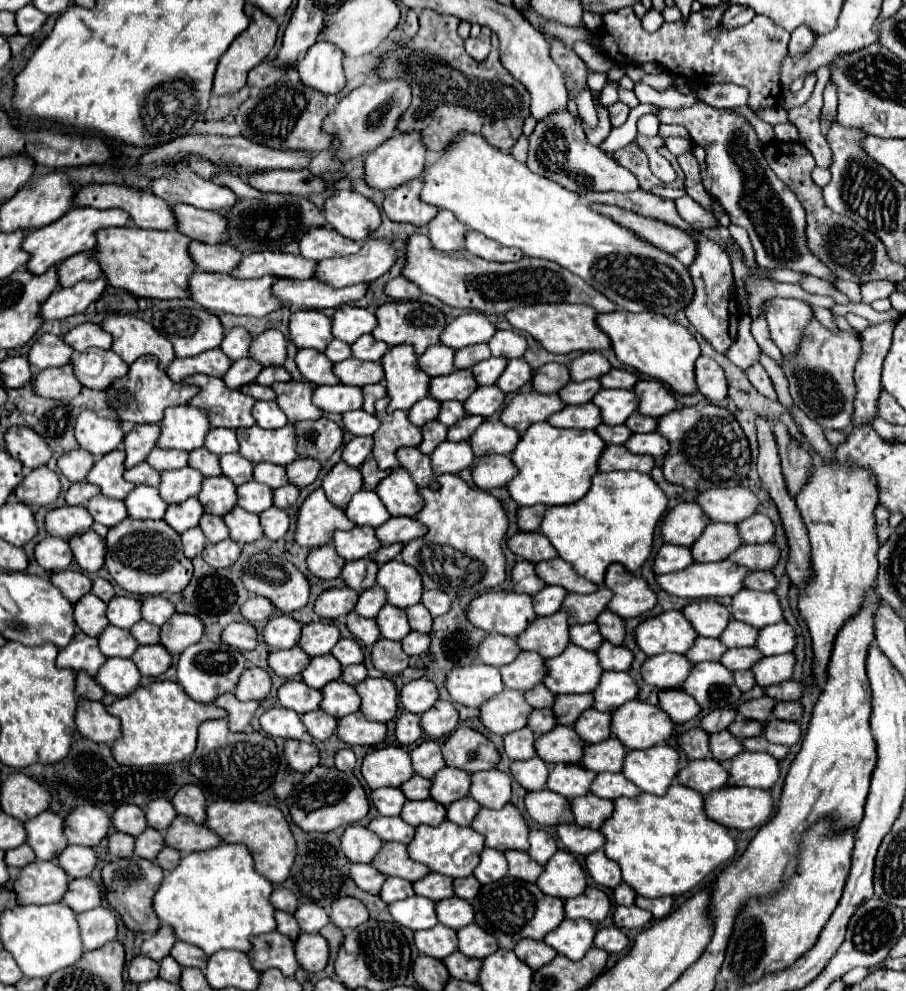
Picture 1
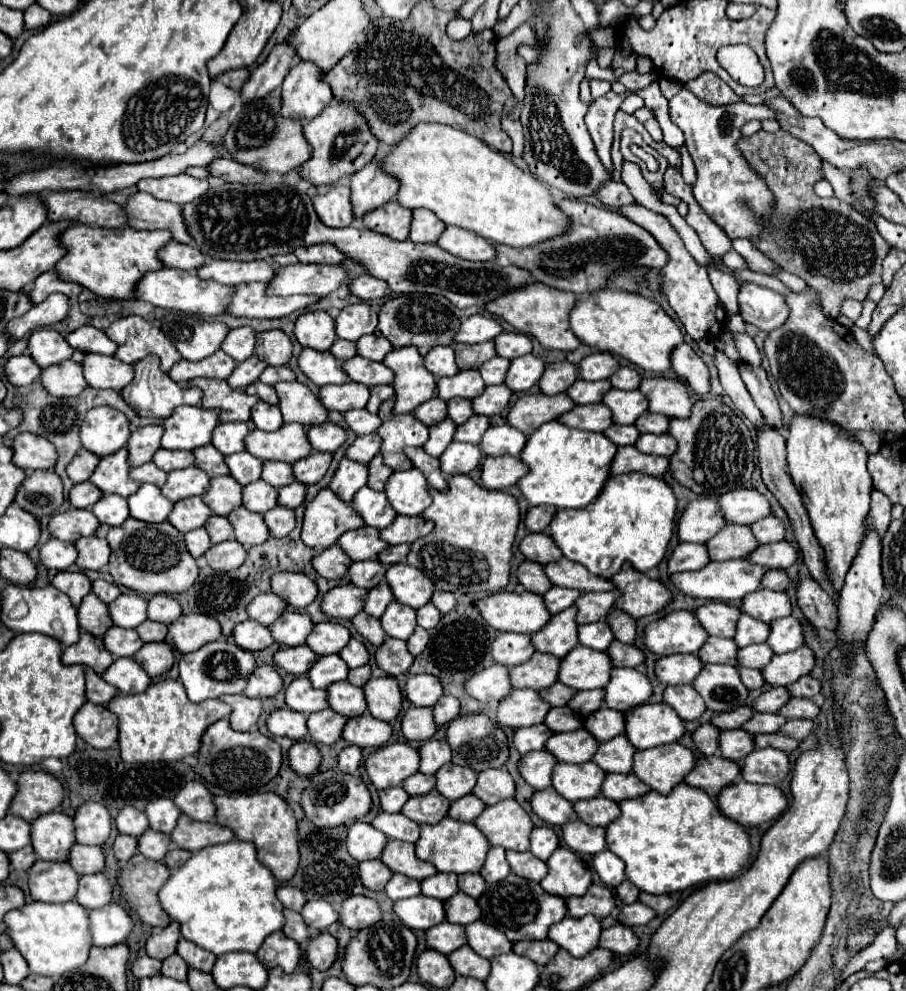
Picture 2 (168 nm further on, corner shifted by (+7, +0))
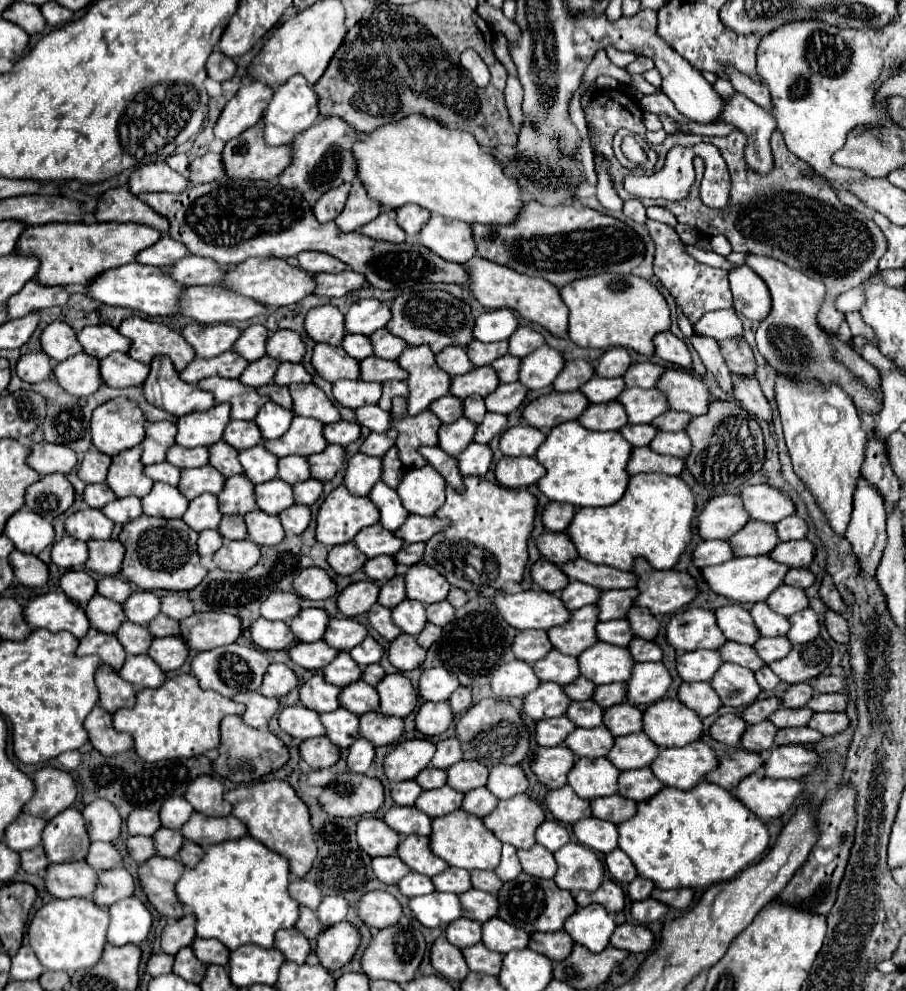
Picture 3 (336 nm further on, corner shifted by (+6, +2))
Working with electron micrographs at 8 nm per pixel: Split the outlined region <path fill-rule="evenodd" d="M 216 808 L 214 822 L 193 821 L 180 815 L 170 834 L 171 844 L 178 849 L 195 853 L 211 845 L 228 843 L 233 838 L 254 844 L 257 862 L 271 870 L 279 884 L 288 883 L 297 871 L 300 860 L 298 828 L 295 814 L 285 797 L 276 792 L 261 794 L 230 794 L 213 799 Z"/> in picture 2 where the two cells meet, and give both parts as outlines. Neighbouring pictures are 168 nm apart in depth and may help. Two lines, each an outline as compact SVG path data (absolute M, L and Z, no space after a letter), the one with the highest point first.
M276 792L230 794L214 797L213 804L216 808L214 823L230 829L238 841L253 843L257 862L270 869L279 884L293 878L300 860L298 828L295 814L285 797Z
M183 814L170 834L171 844L189 853L195 853L207 846L228 843L233 838L234 833L228 828L214 822L193 821Z

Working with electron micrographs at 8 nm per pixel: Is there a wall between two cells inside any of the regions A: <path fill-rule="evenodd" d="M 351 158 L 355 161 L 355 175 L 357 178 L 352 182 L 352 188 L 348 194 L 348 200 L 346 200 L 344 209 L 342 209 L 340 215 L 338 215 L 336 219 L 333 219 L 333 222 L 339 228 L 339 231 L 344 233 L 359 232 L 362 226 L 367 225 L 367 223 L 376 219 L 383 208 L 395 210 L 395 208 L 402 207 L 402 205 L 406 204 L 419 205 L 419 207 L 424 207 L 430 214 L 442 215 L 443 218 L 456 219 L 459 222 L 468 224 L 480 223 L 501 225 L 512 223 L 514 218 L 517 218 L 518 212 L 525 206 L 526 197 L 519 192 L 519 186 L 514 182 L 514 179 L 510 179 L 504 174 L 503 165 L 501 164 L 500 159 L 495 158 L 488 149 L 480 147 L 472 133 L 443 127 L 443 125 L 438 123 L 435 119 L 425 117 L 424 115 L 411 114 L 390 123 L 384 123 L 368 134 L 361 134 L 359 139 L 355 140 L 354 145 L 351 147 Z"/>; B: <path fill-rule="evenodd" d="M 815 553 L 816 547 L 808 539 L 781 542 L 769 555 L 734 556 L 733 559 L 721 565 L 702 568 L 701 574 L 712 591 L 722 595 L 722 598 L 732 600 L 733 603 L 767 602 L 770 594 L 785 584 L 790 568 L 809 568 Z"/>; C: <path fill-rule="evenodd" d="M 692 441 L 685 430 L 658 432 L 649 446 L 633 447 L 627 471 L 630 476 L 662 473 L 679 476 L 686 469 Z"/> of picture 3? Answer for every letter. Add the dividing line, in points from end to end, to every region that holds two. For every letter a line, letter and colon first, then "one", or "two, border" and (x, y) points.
A: two, border (357, 177), (365, 192), (382, 208)
B: two, border (769, 555), (771, 558), (783, 562), (790, 567)
C: two, border (648, 446), (661, 454), (681, 457), (684, 460)

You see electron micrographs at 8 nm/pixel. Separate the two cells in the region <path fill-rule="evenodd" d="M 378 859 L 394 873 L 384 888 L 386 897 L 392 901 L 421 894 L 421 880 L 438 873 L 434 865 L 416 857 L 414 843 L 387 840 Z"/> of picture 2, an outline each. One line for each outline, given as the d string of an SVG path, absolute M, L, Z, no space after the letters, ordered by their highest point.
M387 840L378 859L394 874L405 875L420 882L438 873L434 865L416 857L414 843Z
M393 874L385 885L384 893L389 900L398 901L421 894L420 881L401 874Z

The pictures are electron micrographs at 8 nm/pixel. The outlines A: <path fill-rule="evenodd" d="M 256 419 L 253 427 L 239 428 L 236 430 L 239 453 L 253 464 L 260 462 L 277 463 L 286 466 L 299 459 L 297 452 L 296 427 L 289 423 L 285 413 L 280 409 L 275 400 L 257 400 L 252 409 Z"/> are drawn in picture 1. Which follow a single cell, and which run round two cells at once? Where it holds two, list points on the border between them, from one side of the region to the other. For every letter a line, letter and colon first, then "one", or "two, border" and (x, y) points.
A: two, border (288, 423), (272, 429), (266, 429), (257, 425)

